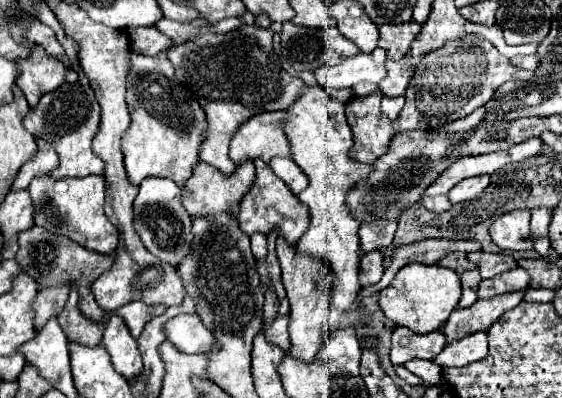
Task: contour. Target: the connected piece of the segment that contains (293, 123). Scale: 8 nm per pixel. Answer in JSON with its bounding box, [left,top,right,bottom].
[282,84,372,332]

